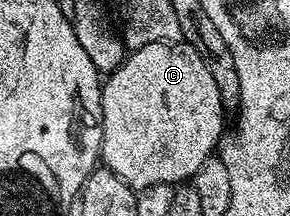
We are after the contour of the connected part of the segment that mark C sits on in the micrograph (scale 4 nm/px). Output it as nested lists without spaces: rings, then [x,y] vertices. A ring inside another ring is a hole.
[[[162,41],[132,49],[102,86],[103,138],[99,156],[102,164],[112,169],[130,189],[142,191],[155,185],[178,186],[190,182],[216,152],[224,136],[225,110],[217,82],[209,67],[205,67],[205,58],[189,44]]]

